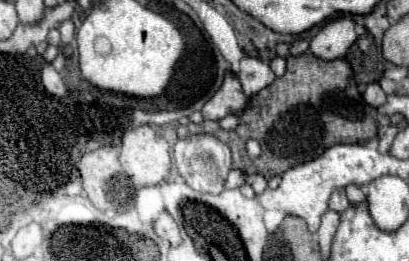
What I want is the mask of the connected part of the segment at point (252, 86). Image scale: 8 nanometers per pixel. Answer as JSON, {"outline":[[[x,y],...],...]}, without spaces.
{"outline":[[[244,56],[240,60],[240,68],[238,68],[238,80],[242,82],[244,94],[246,96],[254,96],[260,90],[264,90],[266,86],[270,86],[274,82],[274,72],[270,70],[270,66],[258,58],[250,58]]]}

